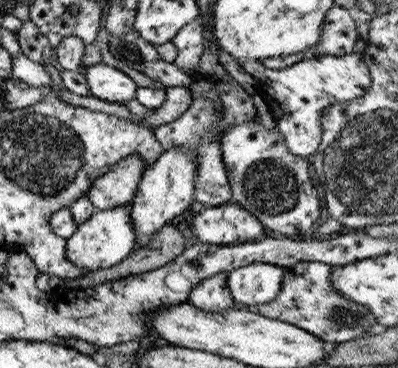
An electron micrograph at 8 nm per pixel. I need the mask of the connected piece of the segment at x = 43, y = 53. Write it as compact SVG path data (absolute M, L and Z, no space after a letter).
M24 21L17 32L22 52L38 64L54 61L55 48L42 31L31 21Z

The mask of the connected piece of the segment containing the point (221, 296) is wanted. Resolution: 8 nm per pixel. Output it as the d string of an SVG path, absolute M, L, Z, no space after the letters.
M219 272L210 278L201 280L190 293L187 302L202 311L216 313L233 308L234 301L230 289L227 287L227 272Z

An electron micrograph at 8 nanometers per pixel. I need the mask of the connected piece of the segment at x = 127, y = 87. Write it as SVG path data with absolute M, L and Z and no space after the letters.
M98 63L85 68L84 73L92 97L118 103L135 98L138 88L136 83L126 73L115 67Z

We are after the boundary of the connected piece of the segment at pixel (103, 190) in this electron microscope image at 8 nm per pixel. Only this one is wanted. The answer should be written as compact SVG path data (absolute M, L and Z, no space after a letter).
M131 154L117 162L110 172L94 181L85 197L100 211L131 203L145 170L143 158Z

